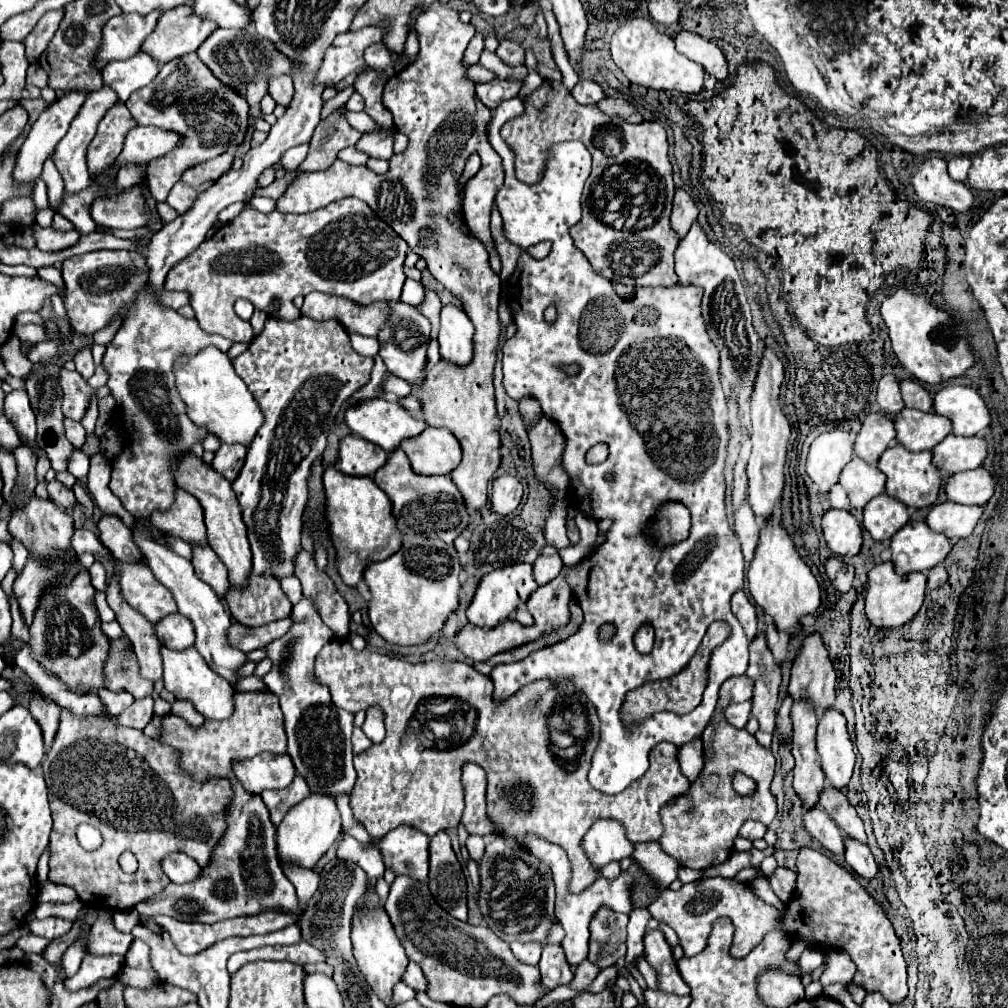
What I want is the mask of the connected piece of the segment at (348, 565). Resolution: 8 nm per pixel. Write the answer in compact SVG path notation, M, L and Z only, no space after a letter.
M327 466L323 474L325 488L325 520L329 524L329 538L337 550L337 568L347 586L357 586L363 568L373 560L383 560L401 548L401 532L391 516L391 502L387 494L373 482L373 478L347 476L337 466Z

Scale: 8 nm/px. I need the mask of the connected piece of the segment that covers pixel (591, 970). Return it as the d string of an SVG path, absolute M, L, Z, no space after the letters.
M583 960L583 962L575 968L575 978L569 982L569 988L587 990L587 988L591 986L591 982L595 980L597 974L599 974L599 968L593 966L589 960Z

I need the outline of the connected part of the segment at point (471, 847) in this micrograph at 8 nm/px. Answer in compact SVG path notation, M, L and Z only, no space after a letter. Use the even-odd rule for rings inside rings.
M469 836L467 850L469 850L471 860L475 860L477 864L481 864L481 858L483 858L483 852L485 852L485 840L481 836Z

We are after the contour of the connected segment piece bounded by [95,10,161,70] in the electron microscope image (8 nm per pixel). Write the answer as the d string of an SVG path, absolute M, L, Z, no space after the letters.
M161 10L151 14L119 14L107 22L103 28L103 44L97 52L95 66L103 68L109 60L123 60L139 52L143 40L153 32Z

